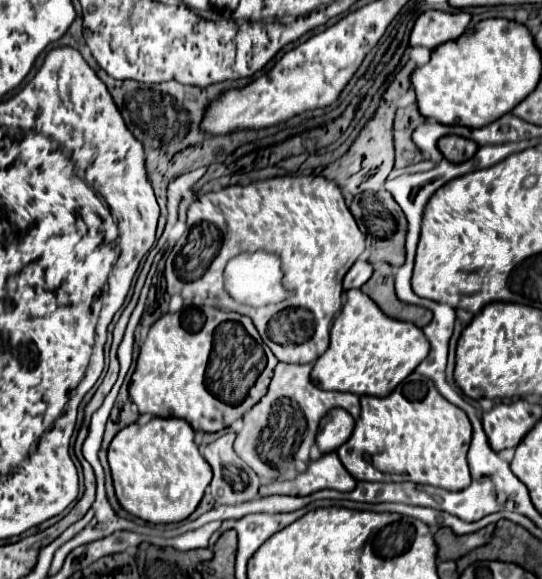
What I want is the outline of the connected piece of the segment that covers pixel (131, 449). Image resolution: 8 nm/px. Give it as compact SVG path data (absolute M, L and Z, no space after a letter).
M152 417L146 425L128 425L108 447L108 465L118 503L148 523L184 521L198 507L212 469L194 443L194 431L182 419Z

